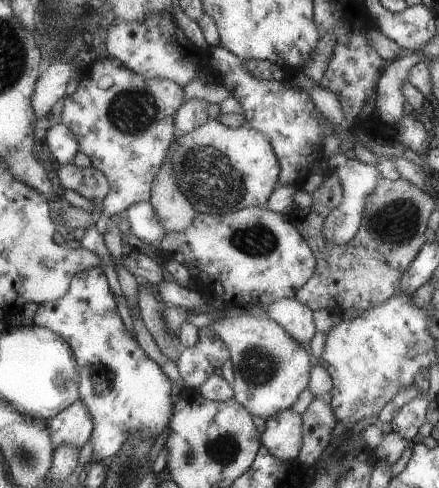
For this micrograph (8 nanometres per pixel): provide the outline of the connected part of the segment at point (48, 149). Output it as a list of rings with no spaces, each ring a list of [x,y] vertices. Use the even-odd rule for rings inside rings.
[[[63,123],[47,128],[45,140],[43,150],[55,165],[71,164],[79,152],[74,134]]]

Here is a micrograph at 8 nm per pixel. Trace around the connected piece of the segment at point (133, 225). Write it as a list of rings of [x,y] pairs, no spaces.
[[[148,200],[133,203],[125,211],[131,234],[152,245],[162,239],[164,228]]]

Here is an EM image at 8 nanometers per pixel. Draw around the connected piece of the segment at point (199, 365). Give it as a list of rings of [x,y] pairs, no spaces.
[[[209,327],[198,329],[197,342],[182,349],[175,362],[185,390],[197,388],[229,358],[225,343]]]

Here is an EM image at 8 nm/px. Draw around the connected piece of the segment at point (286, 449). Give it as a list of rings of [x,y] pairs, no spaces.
[[[291,407],[271,415],[265,420],[260,444],[271,456],[293,463],[302,445],[302,416]]]

